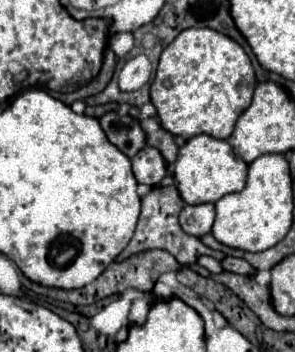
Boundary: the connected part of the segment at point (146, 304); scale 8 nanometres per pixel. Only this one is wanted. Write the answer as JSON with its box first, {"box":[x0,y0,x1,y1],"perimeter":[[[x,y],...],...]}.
{"box":[128,293,158,325],"perimeter":[[[146,293],[144,297],[134,299],[132,301],[132,307],[130,307],[130,315],[128,315],[130,325],[144,325],[146,317],[148,317],[148,311],[152,309],[152,305],[156,301],[158,301],[158,297],[154,293]]]}

